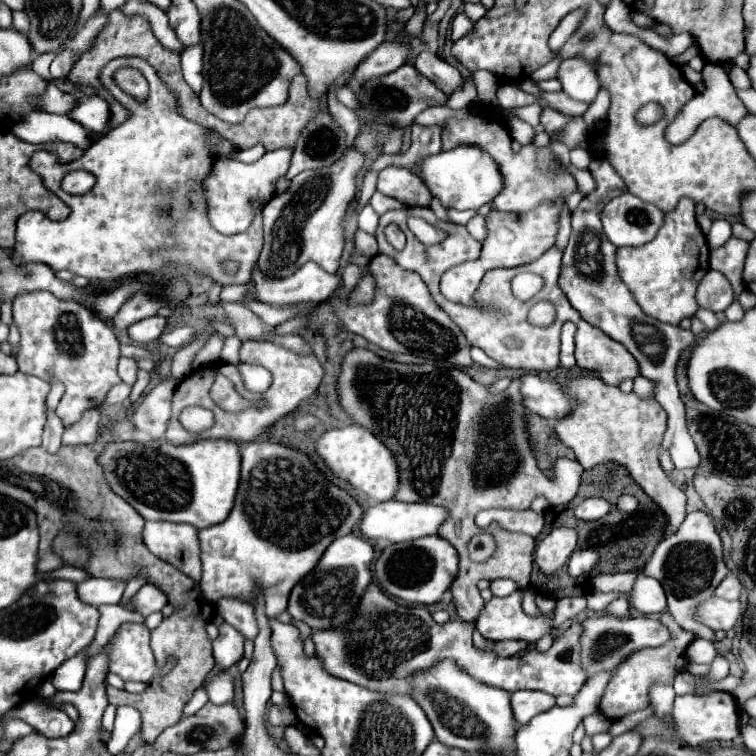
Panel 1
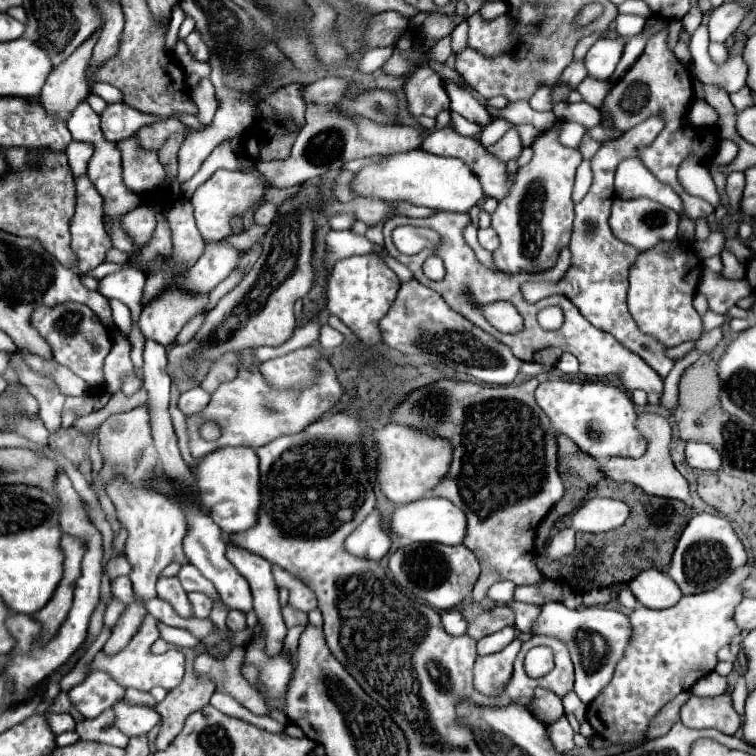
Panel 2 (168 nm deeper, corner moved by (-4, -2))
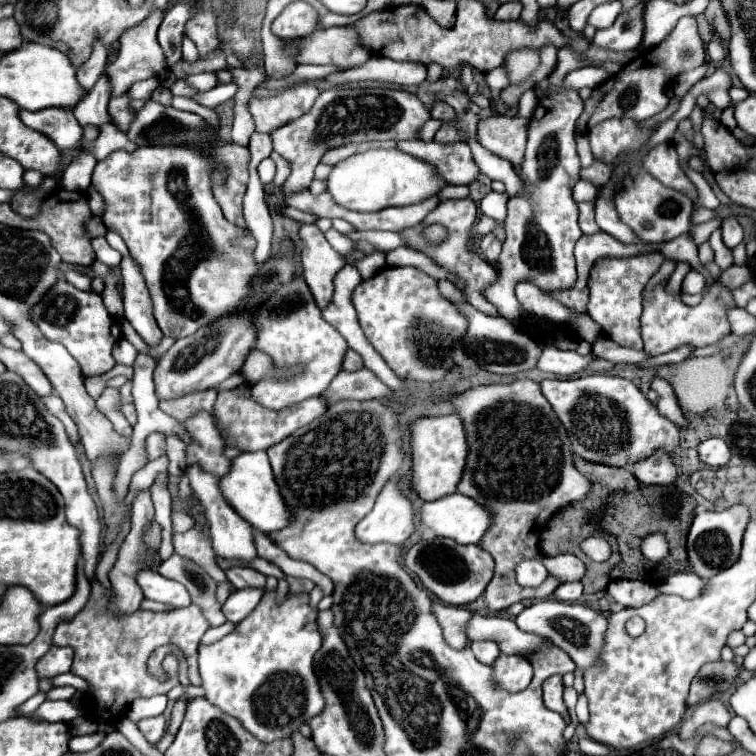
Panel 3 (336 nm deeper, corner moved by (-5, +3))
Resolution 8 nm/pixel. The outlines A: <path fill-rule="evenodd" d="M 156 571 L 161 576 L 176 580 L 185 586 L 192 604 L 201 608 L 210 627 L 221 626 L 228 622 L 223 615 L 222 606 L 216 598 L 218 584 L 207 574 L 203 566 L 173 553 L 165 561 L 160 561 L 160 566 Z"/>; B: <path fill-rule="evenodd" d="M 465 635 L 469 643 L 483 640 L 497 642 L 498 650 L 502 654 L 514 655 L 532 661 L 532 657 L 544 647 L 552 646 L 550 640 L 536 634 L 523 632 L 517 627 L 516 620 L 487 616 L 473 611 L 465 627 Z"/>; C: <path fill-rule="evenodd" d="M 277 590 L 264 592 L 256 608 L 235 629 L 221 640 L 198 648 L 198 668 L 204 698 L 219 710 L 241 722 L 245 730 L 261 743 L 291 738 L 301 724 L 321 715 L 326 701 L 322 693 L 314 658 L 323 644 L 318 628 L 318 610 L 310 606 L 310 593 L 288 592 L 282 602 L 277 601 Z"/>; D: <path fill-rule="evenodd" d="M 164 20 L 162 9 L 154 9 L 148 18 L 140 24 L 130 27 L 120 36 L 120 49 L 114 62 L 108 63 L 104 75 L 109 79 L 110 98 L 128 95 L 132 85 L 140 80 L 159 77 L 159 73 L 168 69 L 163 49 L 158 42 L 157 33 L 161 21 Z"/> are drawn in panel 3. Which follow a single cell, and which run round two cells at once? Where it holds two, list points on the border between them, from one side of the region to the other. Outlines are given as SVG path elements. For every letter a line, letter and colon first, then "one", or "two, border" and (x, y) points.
A: one
B: one
C: one
D: one

